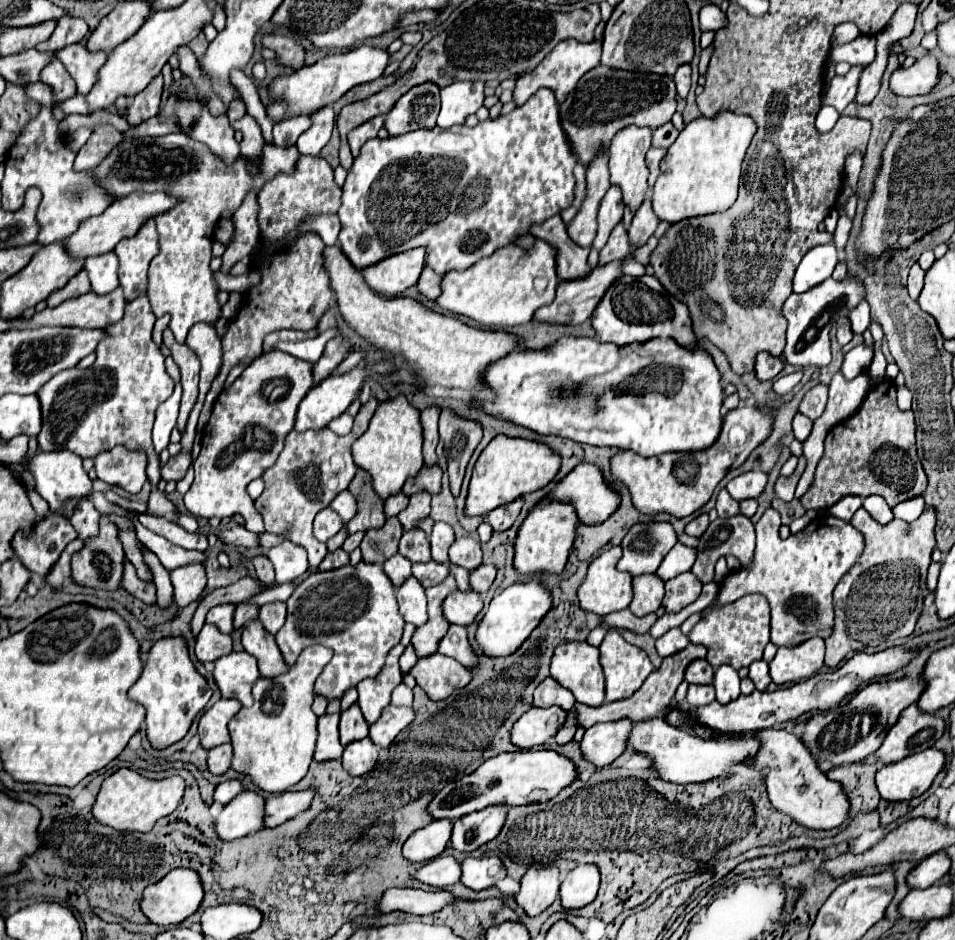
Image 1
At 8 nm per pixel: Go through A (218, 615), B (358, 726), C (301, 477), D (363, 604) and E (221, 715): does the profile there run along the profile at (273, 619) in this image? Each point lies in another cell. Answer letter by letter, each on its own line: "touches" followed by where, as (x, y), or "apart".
A: apart
B: apart
C: apart
D: touches (285, 619)
E: apart

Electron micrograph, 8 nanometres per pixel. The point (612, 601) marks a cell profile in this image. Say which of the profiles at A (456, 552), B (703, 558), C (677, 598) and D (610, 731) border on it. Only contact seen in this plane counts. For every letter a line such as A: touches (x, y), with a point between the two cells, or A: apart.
A: apart
B: apart
C: apart
D: apart

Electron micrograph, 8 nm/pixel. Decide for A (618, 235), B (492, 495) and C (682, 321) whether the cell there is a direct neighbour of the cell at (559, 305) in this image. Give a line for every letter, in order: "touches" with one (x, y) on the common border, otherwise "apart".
A: touches (609, 262)
B: apart
C: touches (603, 296)

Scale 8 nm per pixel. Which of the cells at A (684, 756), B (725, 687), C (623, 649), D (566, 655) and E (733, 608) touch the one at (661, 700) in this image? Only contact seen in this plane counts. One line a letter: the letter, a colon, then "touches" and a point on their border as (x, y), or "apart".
A: touches (644, 719)
B: apart
C: touches (634, 693)
D: touches (588, 705)
E: touches (701, 645)

